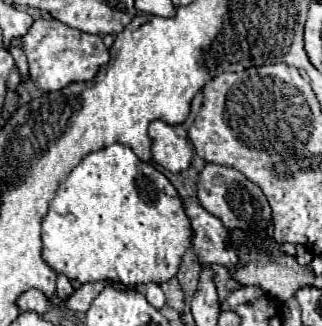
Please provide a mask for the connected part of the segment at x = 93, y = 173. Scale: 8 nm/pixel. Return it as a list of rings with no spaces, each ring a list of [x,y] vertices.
[[[114,143],[86,155],[58,187],[48,215],[42,221],[42,259],[56,273],[78,283],[102,279],[124,285],[164,283],[176,275],[180,259],[190,247],[190,237],[190,219],[168,177],[150,163],[140,161],[130,147]]]

